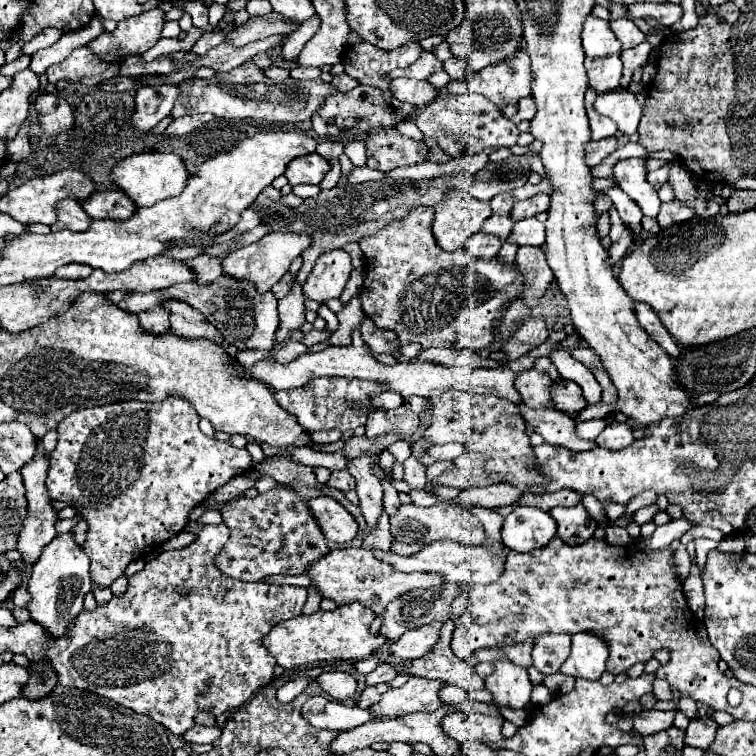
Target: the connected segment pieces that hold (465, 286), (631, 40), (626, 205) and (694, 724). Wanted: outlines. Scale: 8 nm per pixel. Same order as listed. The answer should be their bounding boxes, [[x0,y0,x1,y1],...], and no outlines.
[[360,207,524,351],[610,19,646,49],[596,187,642,233],[686,703,718,751]]

